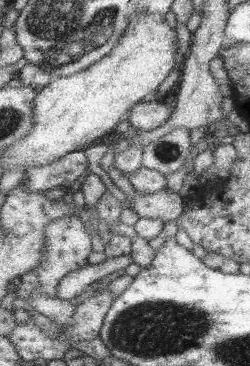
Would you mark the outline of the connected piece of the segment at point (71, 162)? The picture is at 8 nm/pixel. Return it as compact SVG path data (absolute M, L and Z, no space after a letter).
M84 149L67 153L43 167L30 167L26 170L26 190L28 192L46 192L58 186L69 188L84 175L88 159Z

